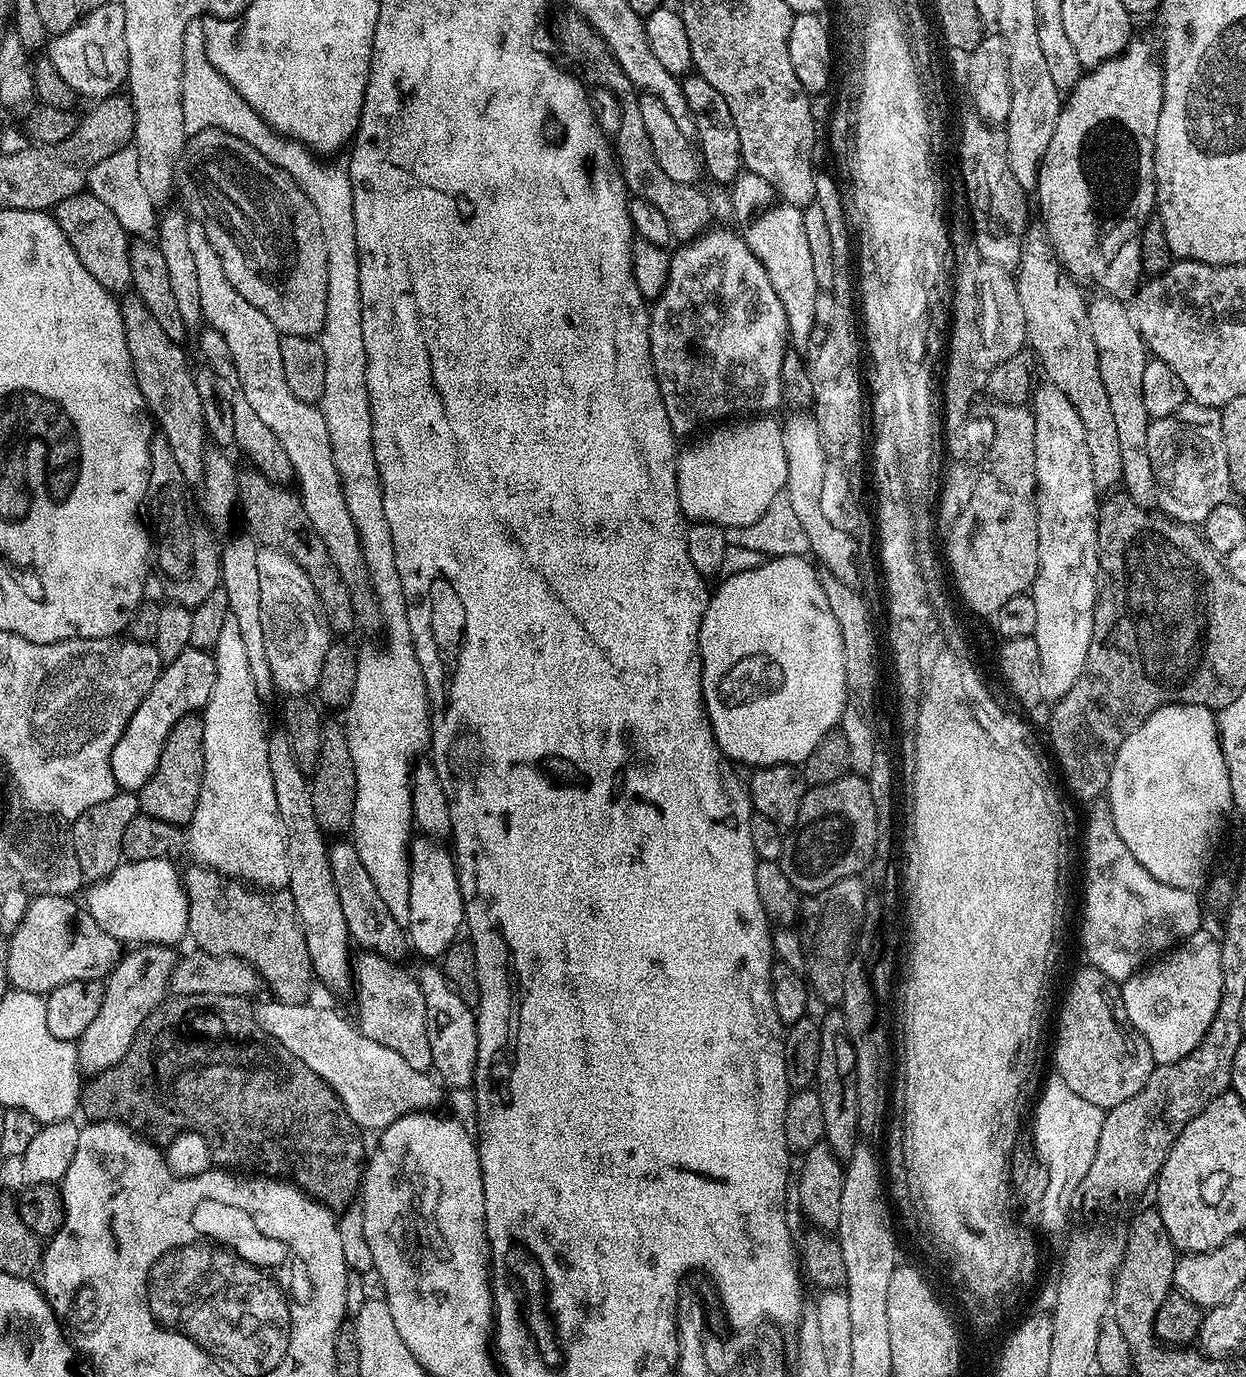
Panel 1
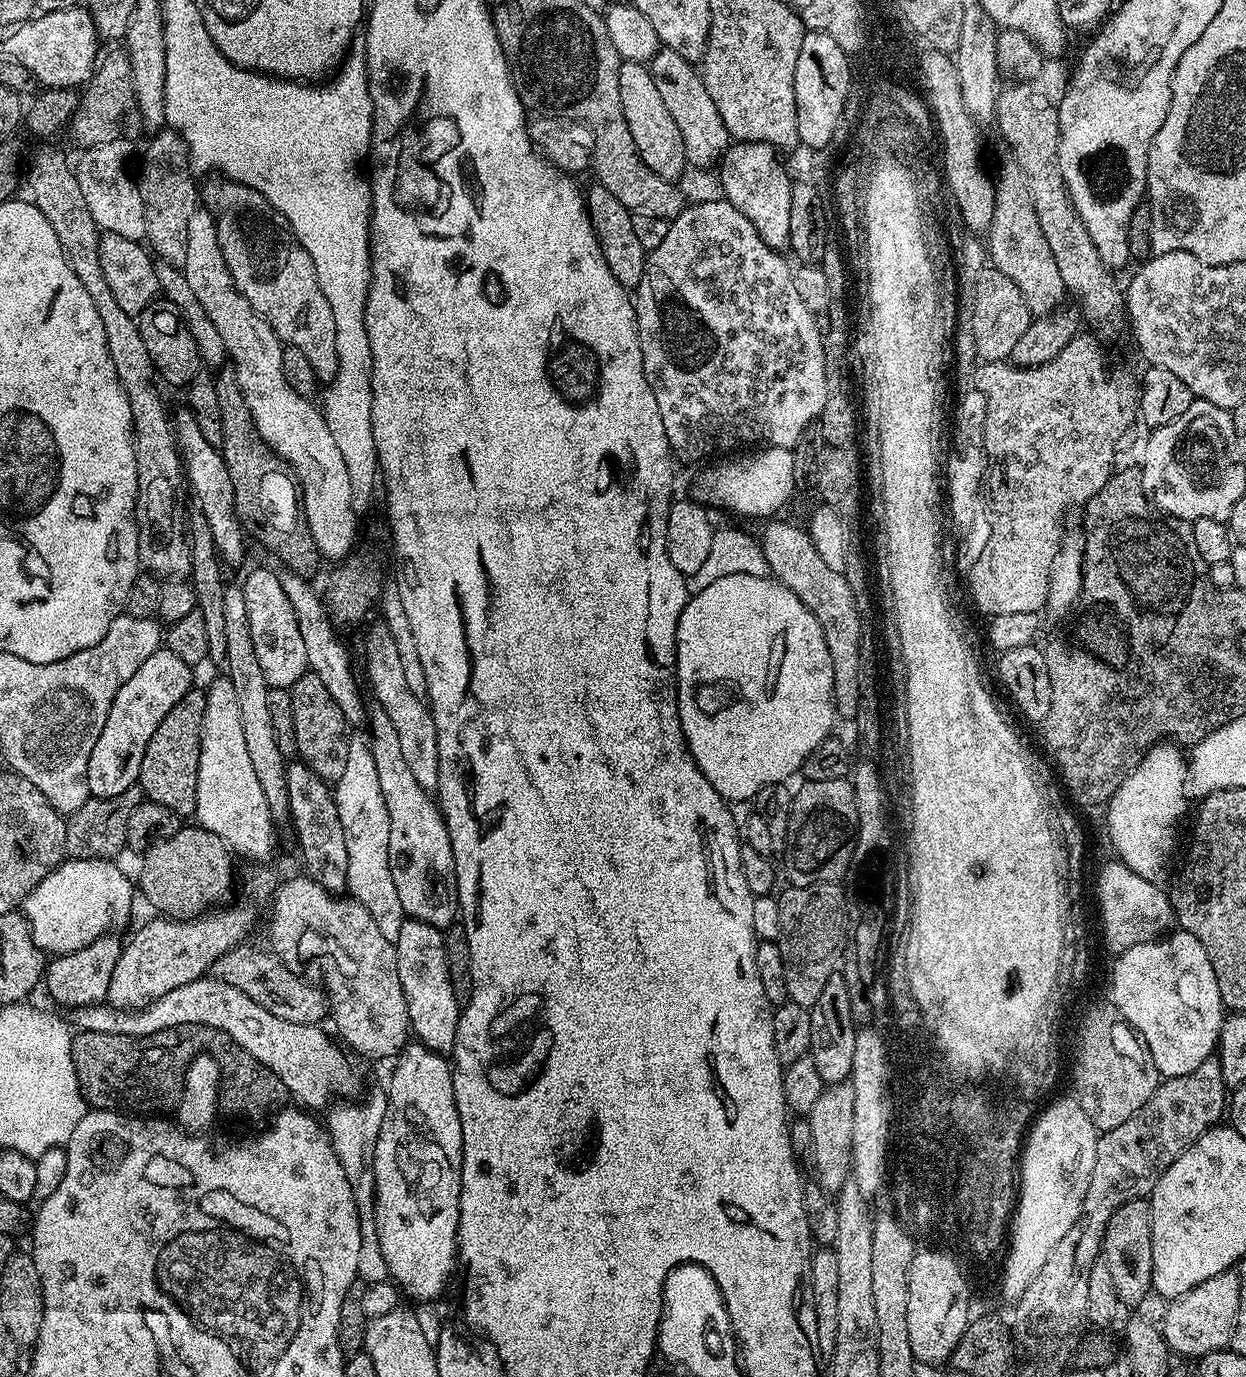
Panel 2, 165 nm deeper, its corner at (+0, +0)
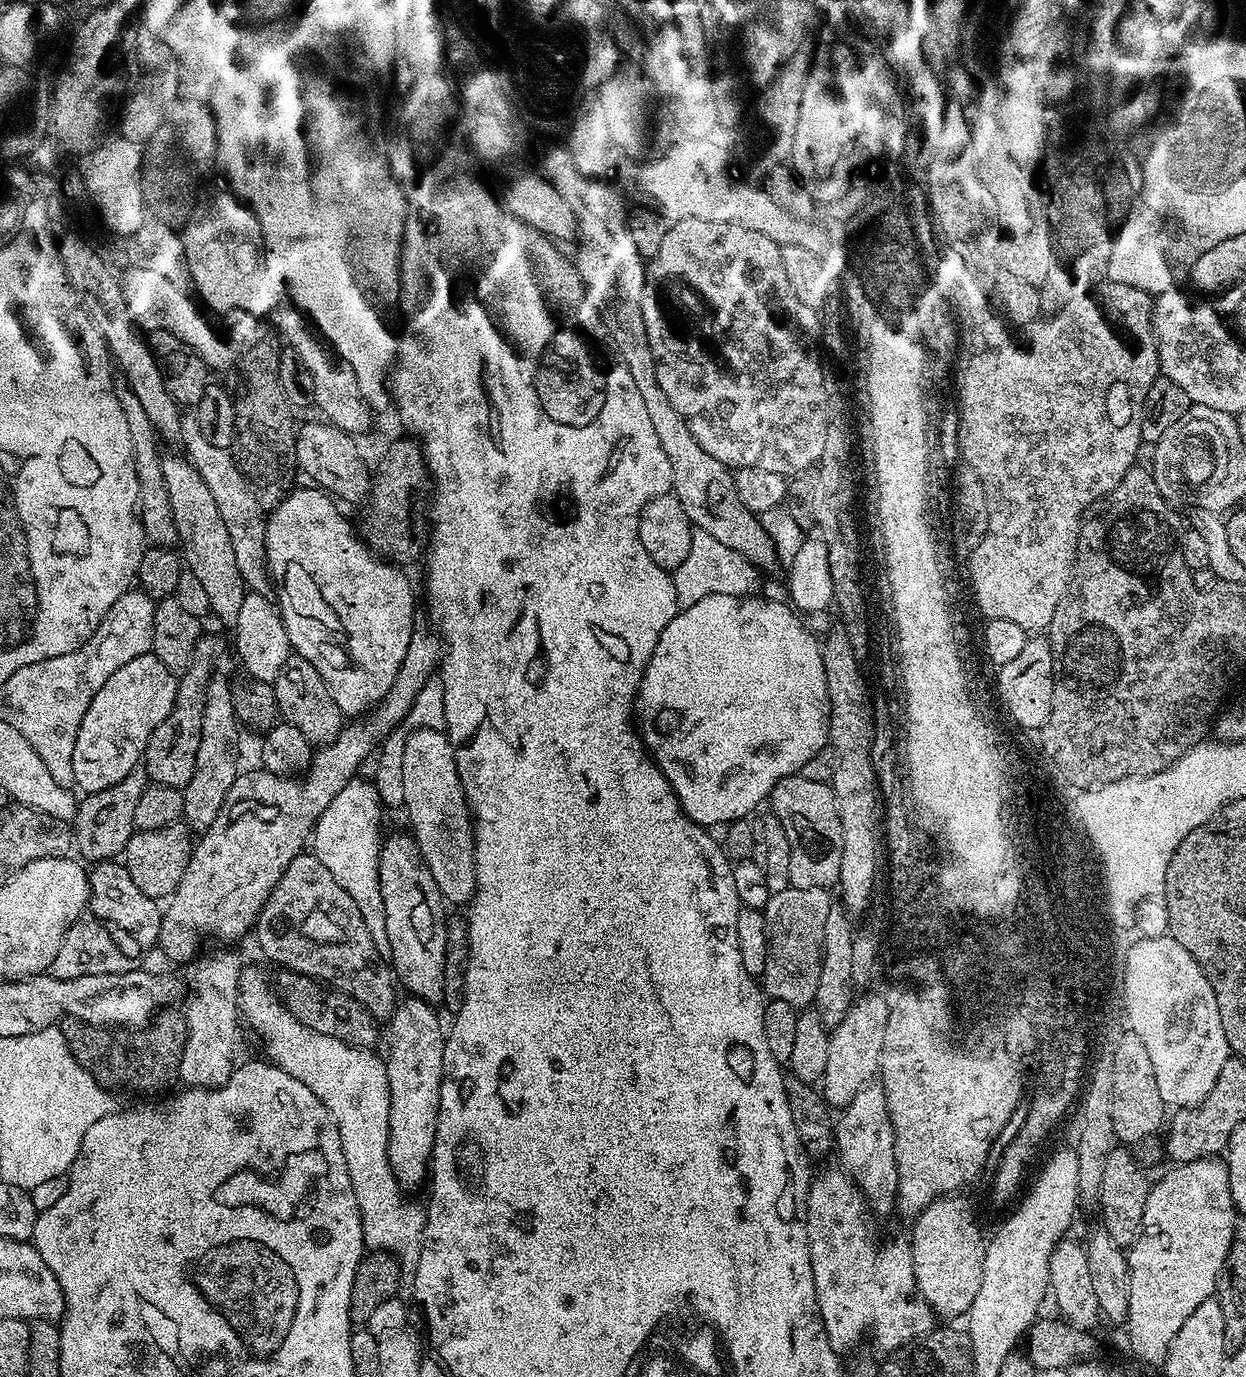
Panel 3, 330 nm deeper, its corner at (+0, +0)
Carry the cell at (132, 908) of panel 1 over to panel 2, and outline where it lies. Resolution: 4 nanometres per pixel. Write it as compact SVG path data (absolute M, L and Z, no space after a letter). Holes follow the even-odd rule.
M71 858L65 859L64 863L56 869L55 872L51 872L46 878L42 878L42 882L38 886L34 886L34 890L31 894L24 899L22 905L23 915L28 921L28 926L32 934L32 940L36 944L36 947L45 954L55 954L56 956L67 956L70 952L77 952L82 950L86 946L90 946L90 942L94 942L99 936L105 935L109 931L108 928L112 924L112 919L115 918L118 923L124 924L128 920L128 915L132 912L132 892L134 896L134 884L128 881L128 876L122 869L116 865L116 862L112 860L73 860Z

